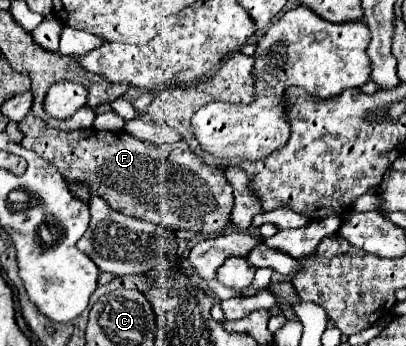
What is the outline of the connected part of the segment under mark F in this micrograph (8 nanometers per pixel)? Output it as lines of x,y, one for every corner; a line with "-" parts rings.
32,112
18,124
18,128
24,132
24,148
34,150
54,164
66,182
82,182
90,188
90,194
104,196
110,208
122,214
148,220
170,230
204,232
206,236
216,236
230,226
230,214
234,208
232,186
224,178
222,170
204,164
184,142
156,146
136,140
122,130
96,132
90,128
66,132
50,128

